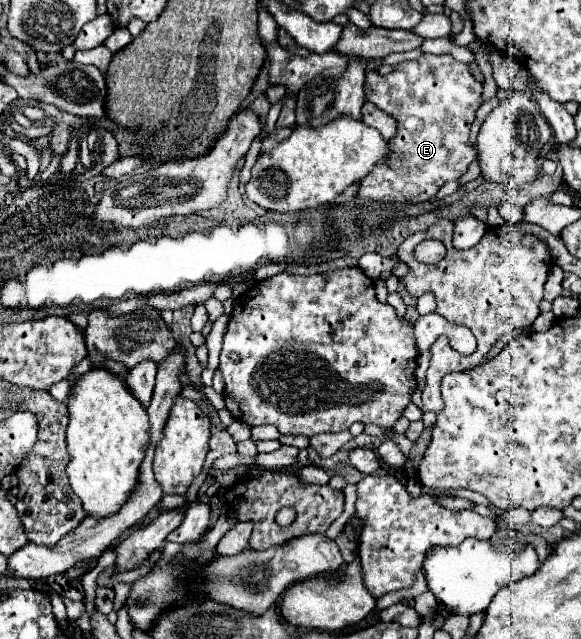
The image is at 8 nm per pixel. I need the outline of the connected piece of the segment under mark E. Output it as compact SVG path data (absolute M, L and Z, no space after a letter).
M423 54L417 60L399 62L395 70L387 76L381 76L375 70L367 72L367 80L365 80L367 100L397 120L397 134L395 138L389 140L391 160L383 162L381 166L375 166L367 174L367 178L361 180L359 196L365 200L379 200L393 204L425 202L431 200L445 182L461 178L467 172L467 166L477 156L469 144L469 128L471 122L475 120L477 108L481 106L481 92L483 86L473 78L469 66L457 62L451 54Z

